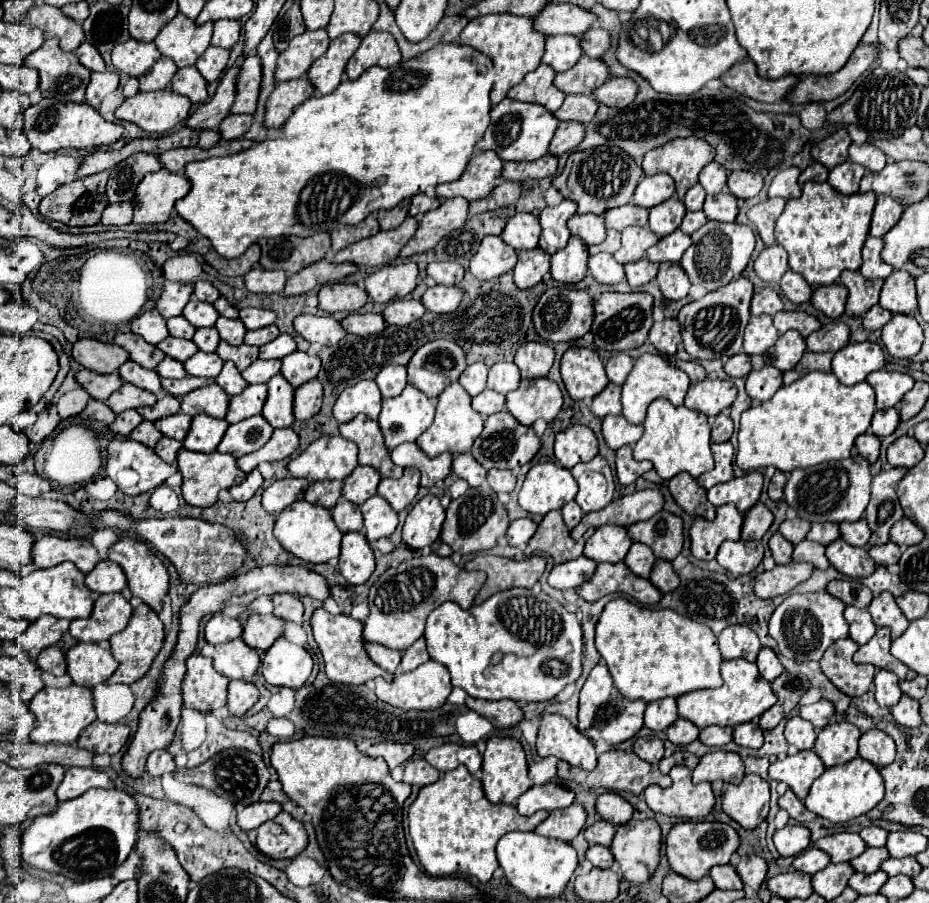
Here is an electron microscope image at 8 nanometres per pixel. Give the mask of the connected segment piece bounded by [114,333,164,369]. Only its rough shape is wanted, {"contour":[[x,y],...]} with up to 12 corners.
{"contour":[[118,333],[114,343],[146,369],[164,359],[160,349],[136,333]]}

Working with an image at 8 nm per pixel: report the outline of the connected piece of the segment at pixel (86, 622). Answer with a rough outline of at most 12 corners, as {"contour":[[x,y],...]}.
{"contour":[[120,593],[94,601],[74,619],[76,641],[100,643],[126,629],[132,605]]}

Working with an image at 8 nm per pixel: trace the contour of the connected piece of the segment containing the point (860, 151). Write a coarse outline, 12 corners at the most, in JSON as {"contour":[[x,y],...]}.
{"contour":[[864,143],[850,145],[850,159],[868,171],[886,165],[878,147]]}

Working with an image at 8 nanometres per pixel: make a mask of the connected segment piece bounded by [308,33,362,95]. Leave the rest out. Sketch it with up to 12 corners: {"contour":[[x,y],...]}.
{"contour":[[340,35],[316,59],[308,79],[320,95],[344,79],[360,35]]}

